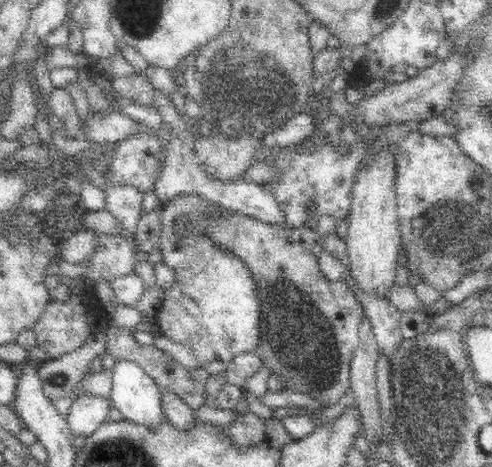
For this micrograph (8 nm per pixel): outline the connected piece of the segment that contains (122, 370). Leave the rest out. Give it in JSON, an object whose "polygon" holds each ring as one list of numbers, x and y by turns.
{"polygon":[[115,362,113,368,111,403,120,411,124,421,143,426,148,430,162,430,169,422,162,405,160,390,146,373,133,362]]}

